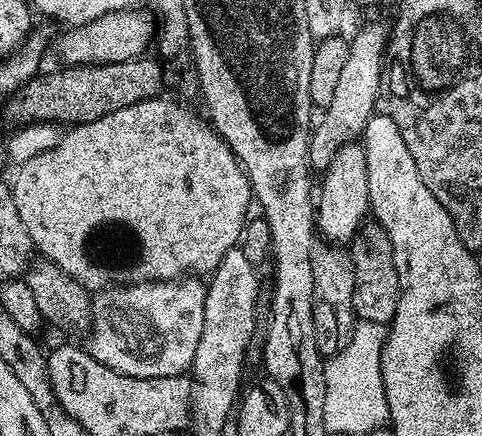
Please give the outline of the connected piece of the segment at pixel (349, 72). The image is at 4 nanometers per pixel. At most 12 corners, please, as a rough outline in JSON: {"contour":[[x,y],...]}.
{"contour":[[388,30],[349,39],[332,104],[310,135],[308,166],[325,172],[380,102]]}

